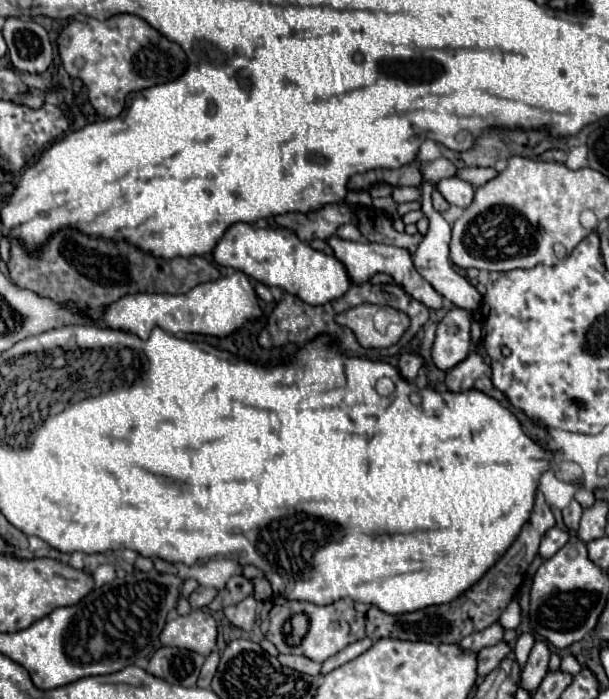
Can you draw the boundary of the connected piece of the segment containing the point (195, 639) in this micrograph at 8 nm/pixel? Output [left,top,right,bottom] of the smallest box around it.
[159,609,217,655]

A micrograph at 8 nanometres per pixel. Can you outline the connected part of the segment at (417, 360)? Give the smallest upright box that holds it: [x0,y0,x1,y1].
[399,355,423,379]

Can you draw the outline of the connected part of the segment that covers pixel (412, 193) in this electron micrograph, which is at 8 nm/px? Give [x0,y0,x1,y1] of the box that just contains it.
[393,187,419,203]

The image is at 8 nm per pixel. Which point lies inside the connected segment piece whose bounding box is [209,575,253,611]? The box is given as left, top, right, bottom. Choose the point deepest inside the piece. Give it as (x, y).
(238, 588)

